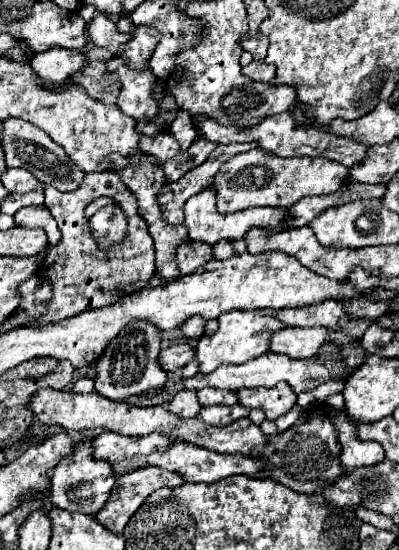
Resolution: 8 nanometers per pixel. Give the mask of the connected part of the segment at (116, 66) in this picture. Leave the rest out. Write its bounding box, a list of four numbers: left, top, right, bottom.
[106,56,158,120]

